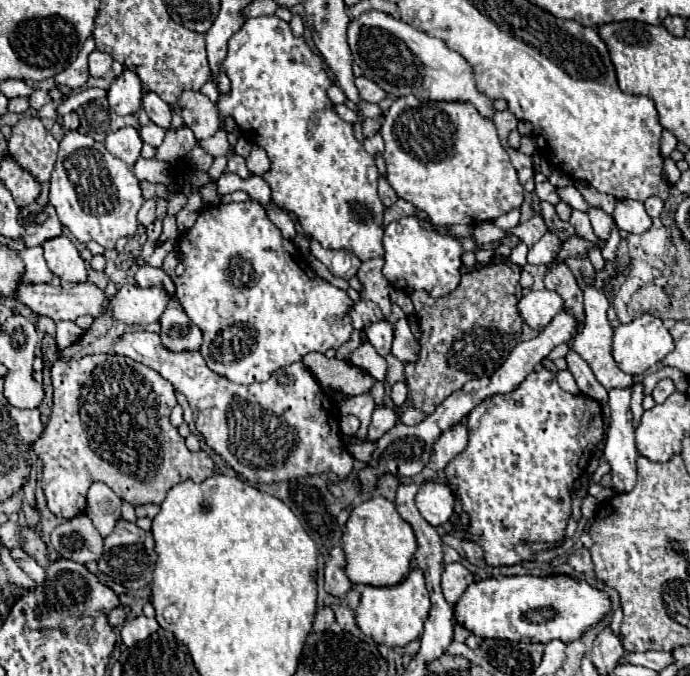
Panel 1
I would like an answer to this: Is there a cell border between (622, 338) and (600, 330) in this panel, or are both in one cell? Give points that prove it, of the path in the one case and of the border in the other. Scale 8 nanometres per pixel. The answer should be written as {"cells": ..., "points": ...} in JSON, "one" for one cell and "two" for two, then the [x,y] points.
{"cells":"two","points":[[613,329],[611,337],[612,358],[622,372],[635,378]]}

